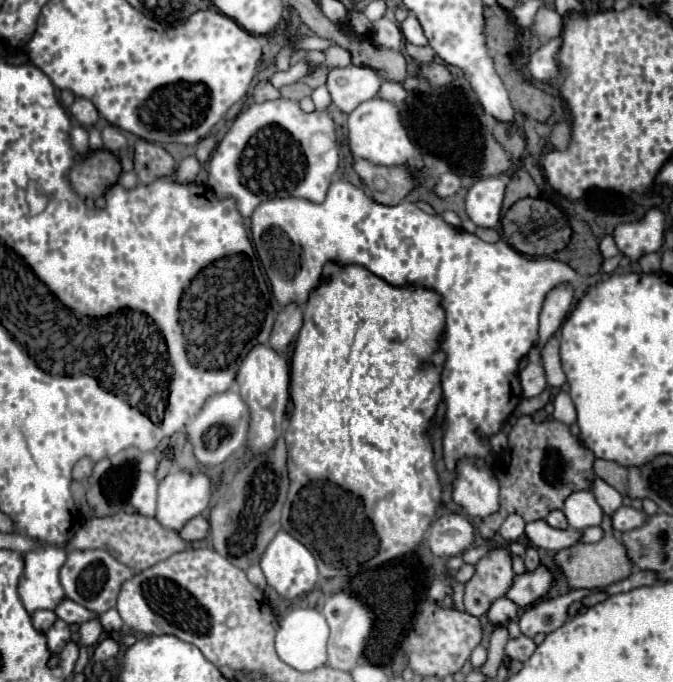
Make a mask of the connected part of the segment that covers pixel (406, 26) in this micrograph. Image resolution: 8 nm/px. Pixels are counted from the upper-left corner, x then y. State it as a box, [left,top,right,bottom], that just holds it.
[401,14,427,46]

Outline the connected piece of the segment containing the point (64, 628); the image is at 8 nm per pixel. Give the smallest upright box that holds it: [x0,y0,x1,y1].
[45,620,71,666]

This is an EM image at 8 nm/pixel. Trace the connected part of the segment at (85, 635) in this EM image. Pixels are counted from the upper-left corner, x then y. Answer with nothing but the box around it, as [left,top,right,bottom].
[79,618,103,646]

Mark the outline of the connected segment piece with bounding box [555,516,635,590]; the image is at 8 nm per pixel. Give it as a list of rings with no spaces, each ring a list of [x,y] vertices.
[[[605,516],[603,518],[603,538],[595,544],[585,544],[585,542],[579,542],[571,548],[565,548],[561,552],[555,554],[555,562],[561,566],[563,574],[567,576],[569,580],[569,586],[571,588],[587,588],[587,590],[603,590],[615,582],[621,582],[625,580],[631,570],[633,570],[633,562],[629,560],[627,556],[627,548],[623,546],[623,542],[619,542],[615,536],[613,536],[613,526],[611,526],[611,518]]]

